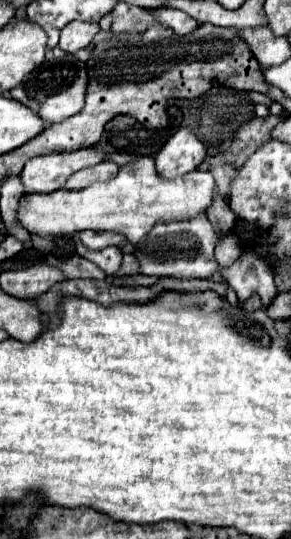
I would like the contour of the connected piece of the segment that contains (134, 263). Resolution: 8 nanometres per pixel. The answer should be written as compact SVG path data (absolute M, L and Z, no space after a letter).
M124 254L124 264L116 276L130 276L130 274L138 274L138 272L140 272L138 260L134 258L134 254Z

